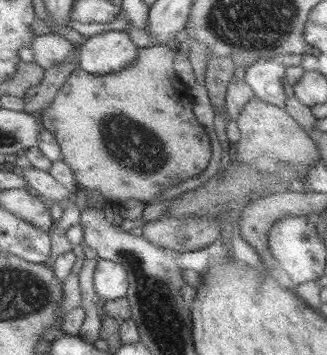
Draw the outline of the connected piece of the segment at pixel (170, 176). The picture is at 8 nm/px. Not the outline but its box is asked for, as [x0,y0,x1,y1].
[43,45,210,204]

